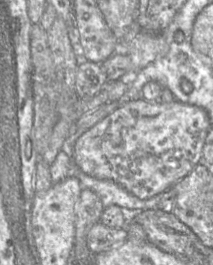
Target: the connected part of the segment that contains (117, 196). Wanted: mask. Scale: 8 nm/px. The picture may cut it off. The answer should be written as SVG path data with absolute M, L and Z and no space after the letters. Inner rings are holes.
M73 162L70 164L68 176L76 177L83 188L94 191L101 199L104 208L118 206L130 211L158 209L160 195L140 199L112 180L102 180L87 175Z

